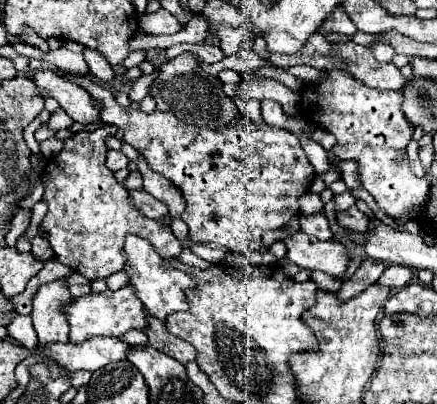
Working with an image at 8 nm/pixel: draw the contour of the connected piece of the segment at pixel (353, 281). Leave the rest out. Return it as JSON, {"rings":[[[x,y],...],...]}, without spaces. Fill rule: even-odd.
{"rings":[[[365,261],[365,263],[353,273],[353,277],[345,279],[345,283],[341,285],[341,289],[337,291],[337,297],[339,297],[341,301],[349,301],[351,297],[357,297],[357,293],[361,293],[361,291],[365,291],[369,285],[373,285],[373,283],[381,277],[383,271],[385,271],[383,265],[377,265],[377,263],[373,263],[373,261]]]}

